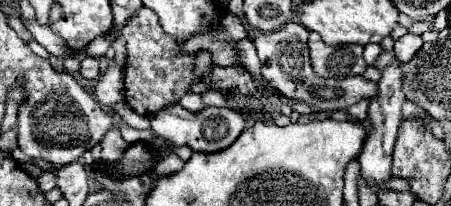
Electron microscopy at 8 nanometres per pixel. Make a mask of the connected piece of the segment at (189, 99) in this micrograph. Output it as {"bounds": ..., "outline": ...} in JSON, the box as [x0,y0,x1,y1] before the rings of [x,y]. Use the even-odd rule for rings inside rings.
{"bounds":[180,94,204,112],"outline":[[[186,94],[180,104],[190,110],[190,112],[196,112],[196,110],[202,110],[204,108],[204,102],[200,102],[200,94]]]}

